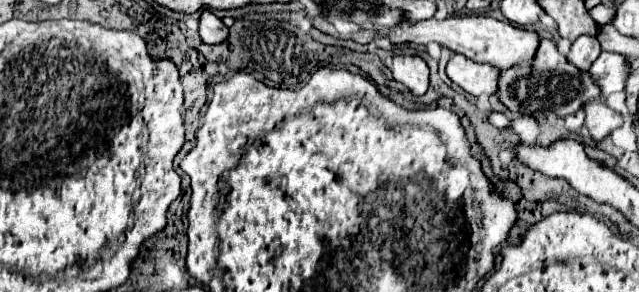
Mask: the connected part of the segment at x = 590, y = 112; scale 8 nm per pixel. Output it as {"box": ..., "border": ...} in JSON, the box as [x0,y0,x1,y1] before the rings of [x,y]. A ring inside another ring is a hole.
{"box":[584,101,622,141],"border":[[[590,101],[588,105],[584,105],[584,113],[586,113],[586,127],[592,139],[596,141],[604,139],[606,135],[610,135],[610,131],[622,125],[622,115],[604,105],[602,101]]]}

